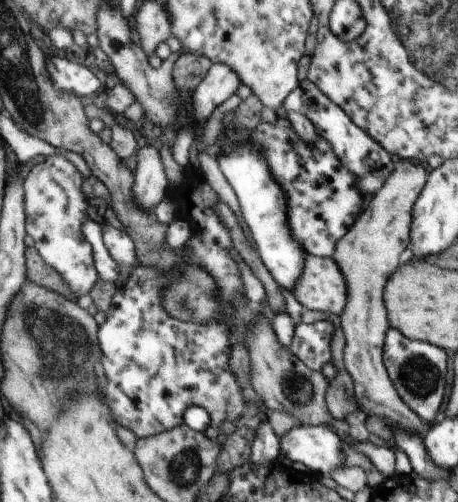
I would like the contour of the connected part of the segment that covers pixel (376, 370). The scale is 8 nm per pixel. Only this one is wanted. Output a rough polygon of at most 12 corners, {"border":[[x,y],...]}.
{"border":[[394,163],[336,242],[343,366],[358,410],[423,436],[381,364],[383,284],[407,248],[421,165]]}

